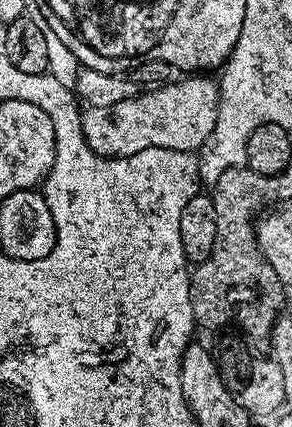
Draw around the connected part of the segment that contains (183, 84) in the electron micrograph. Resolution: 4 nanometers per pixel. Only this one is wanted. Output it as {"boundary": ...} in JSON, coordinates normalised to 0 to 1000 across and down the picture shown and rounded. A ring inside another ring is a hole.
{"boundary":[[[647,173],[486,213],[462,230],[394,239],[377,253],[295,251],[277,267],[281,323],[339,370],[411,370],[514,351],[671,358],[736,304],[757,211],[747,190],[723,180]]]}

